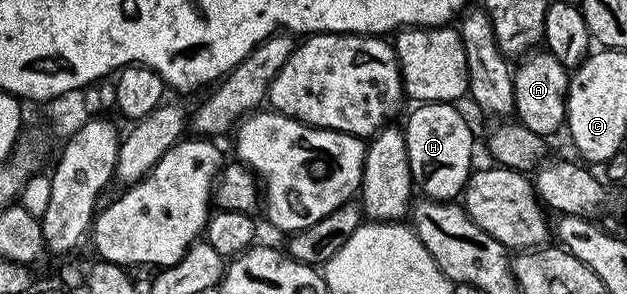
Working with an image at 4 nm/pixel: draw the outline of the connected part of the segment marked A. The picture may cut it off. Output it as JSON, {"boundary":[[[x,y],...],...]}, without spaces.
{"boundary":[[[533,50],[515,65],[512,81],[514,82],[514,116],[526,130],[534,134],[551,138],[556,131],[565,127],[568,118],[568,81],[569,69],[554,58],[547,50]]]}

